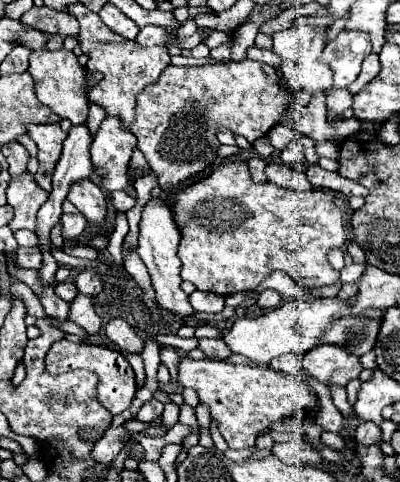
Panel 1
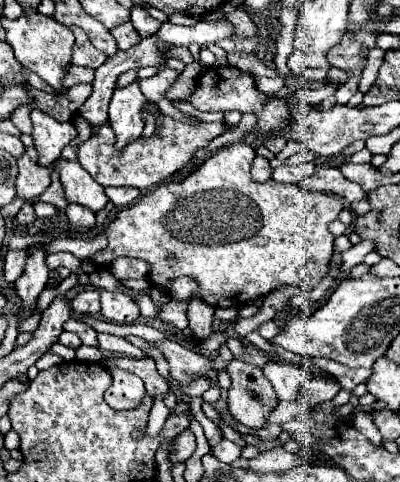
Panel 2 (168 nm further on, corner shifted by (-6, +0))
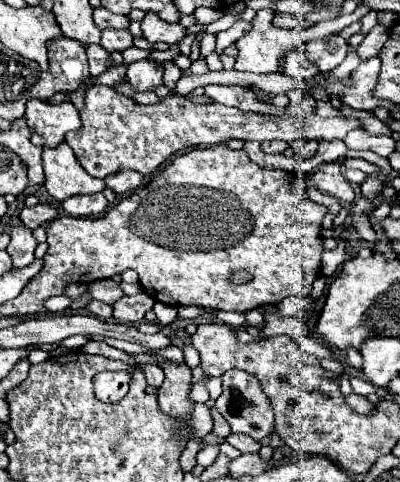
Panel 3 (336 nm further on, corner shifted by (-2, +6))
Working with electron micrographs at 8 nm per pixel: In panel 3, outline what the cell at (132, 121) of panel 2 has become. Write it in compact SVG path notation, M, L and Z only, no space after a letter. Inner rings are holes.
M155 60L133 62L127 68L127 78L129 84L139 92L153 90L163 84L163 62L155 62Z

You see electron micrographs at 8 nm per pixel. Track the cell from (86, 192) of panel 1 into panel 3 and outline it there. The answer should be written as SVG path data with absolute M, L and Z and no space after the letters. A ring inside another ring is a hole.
M61 142L55 148L47 146L43 150L43 168L45 168L43 186L59 202L77 194L95 194L105 188L105 180L91 178L79 166L67 142Z

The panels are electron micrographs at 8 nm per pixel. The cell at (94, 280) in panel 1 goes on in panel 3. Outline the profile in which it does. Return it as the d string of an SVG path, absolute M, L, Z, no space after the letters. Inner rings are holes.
M139 292L135 296L123 296L113 304L113 318L119 320L119 324L137 324L153 308L153 304L155 300L145 292Z

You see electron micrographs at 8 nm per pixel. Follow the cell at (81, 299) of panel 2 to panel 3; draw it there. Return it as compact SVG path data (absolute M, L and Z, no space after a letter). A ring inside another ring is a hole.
M89 302L87 304L87 312L91 312L93 316L97 316L97 318L105 318L105 320L109 320L111 316L113 316L113 306L109 306L109 304L103 304L103 302Z

